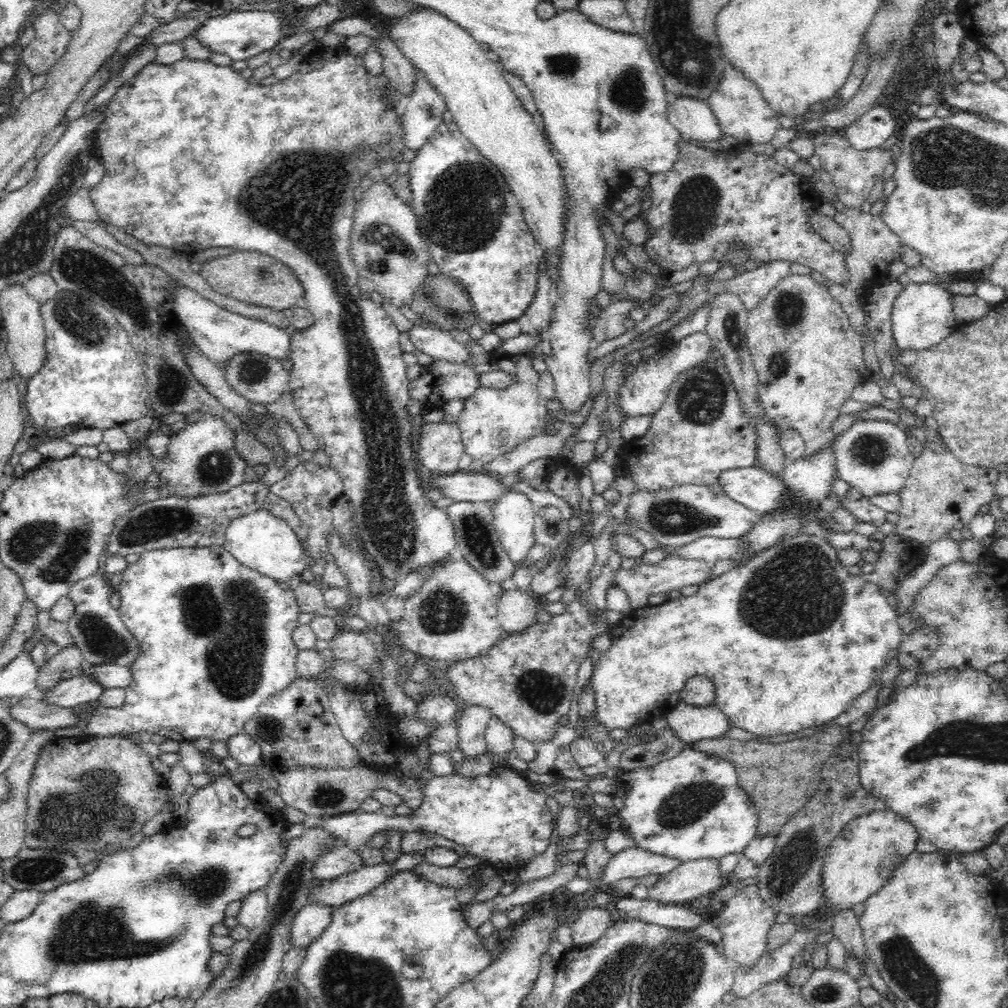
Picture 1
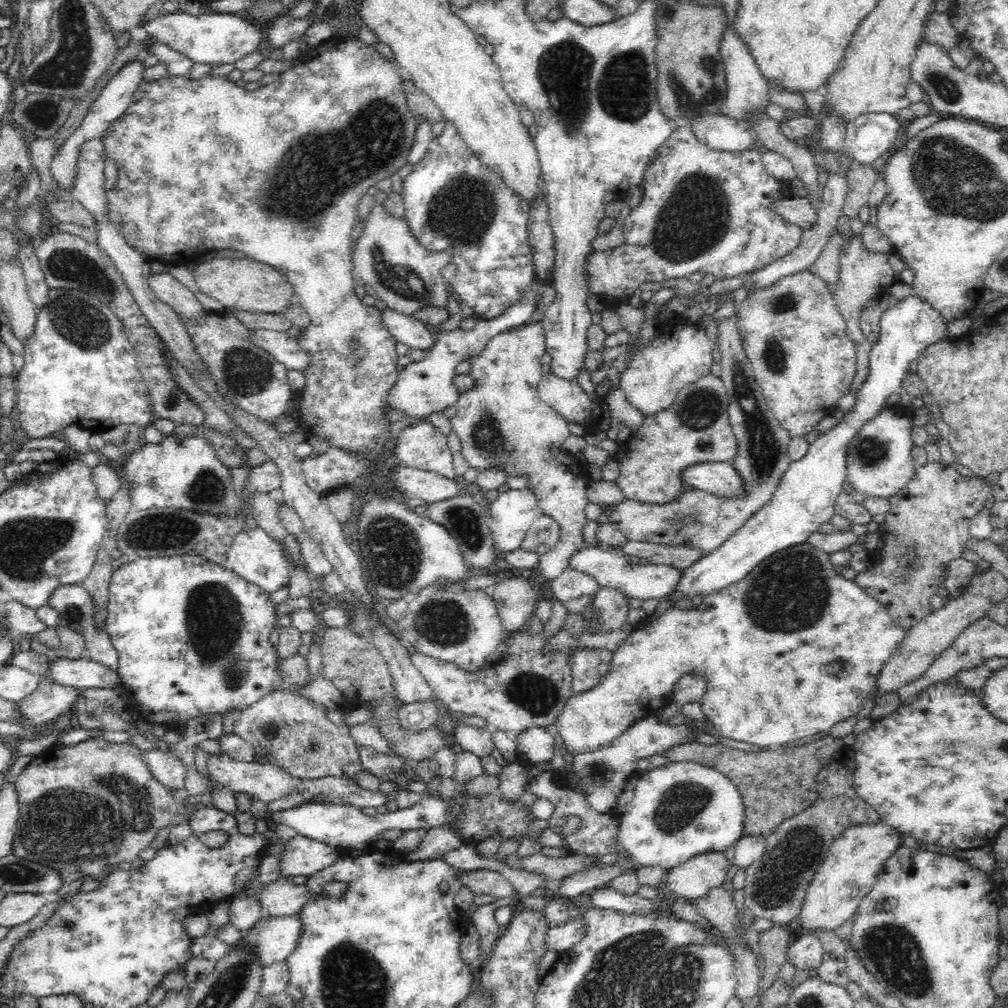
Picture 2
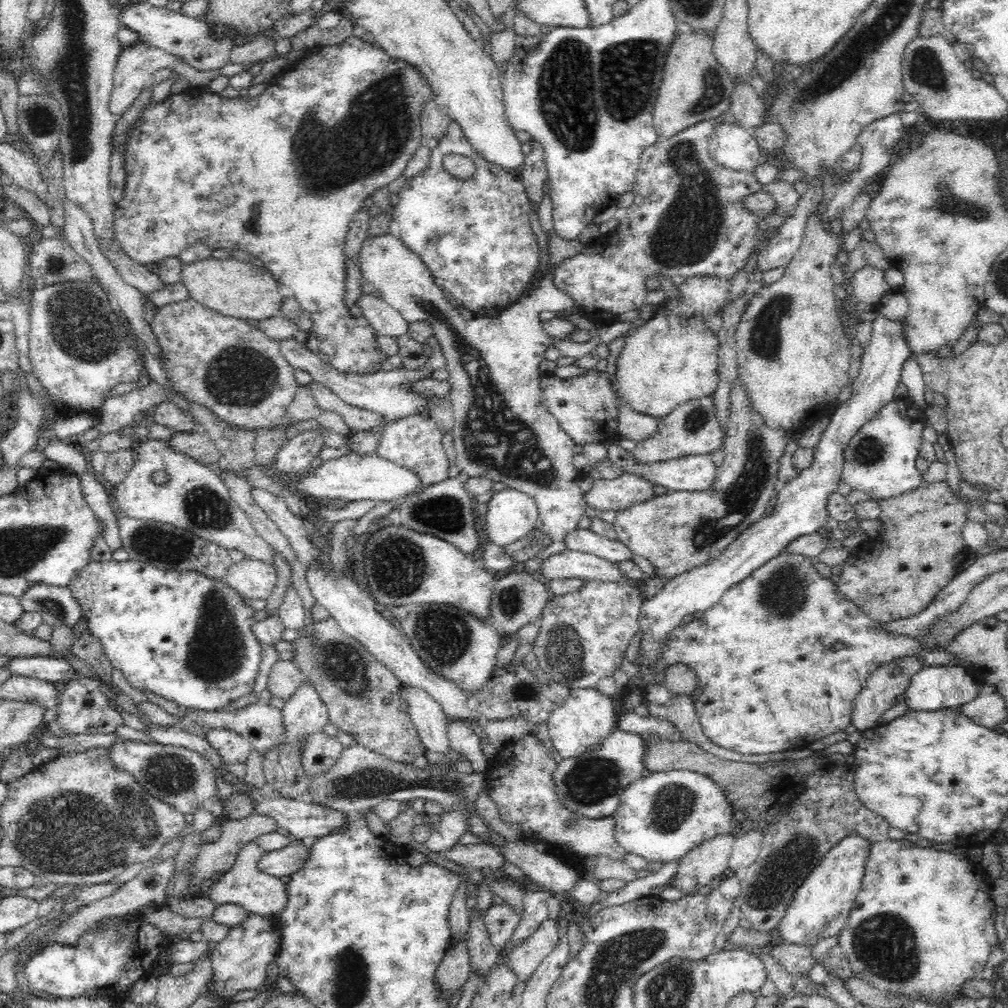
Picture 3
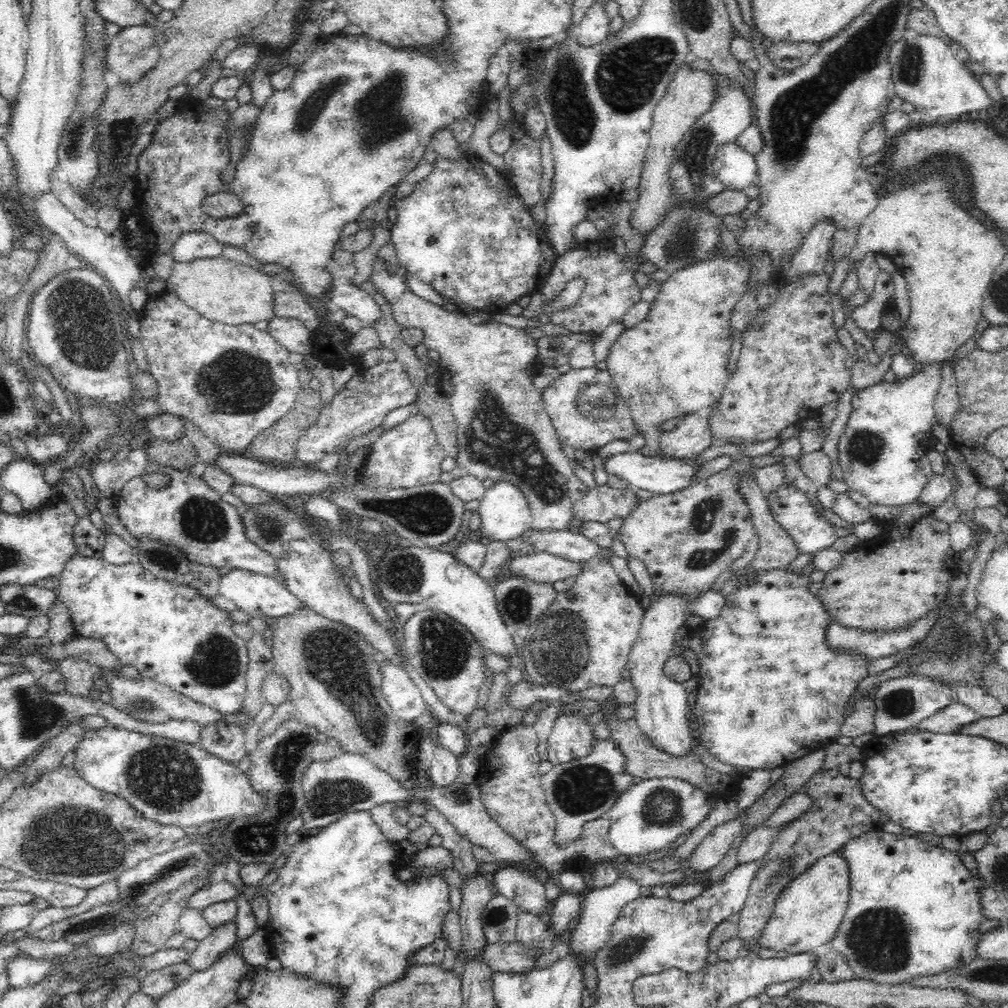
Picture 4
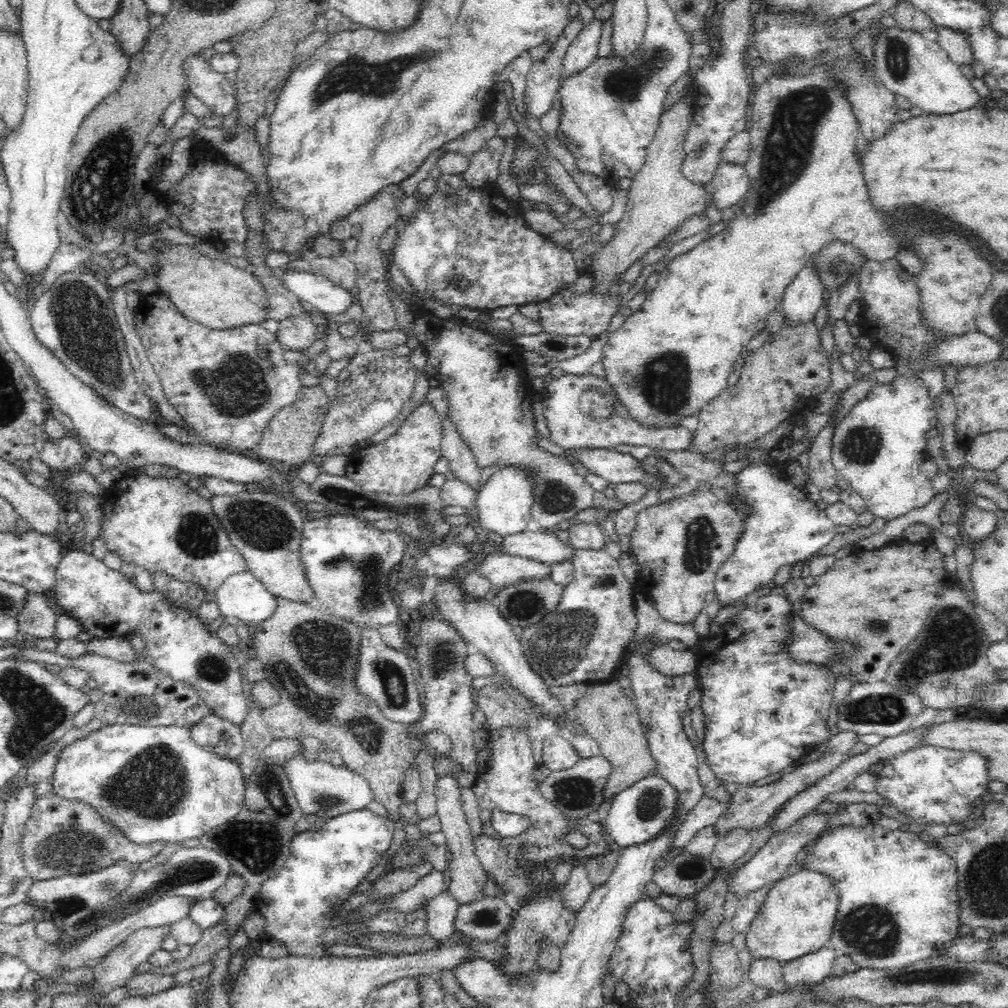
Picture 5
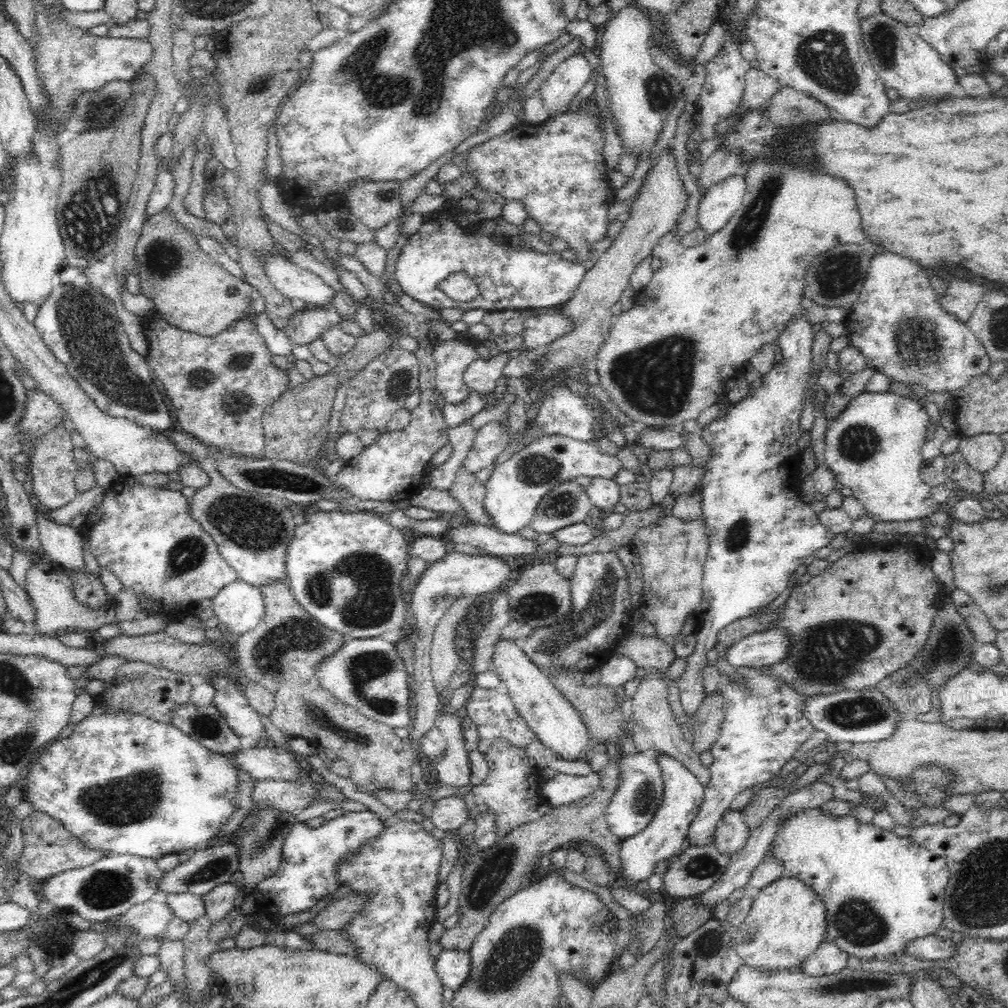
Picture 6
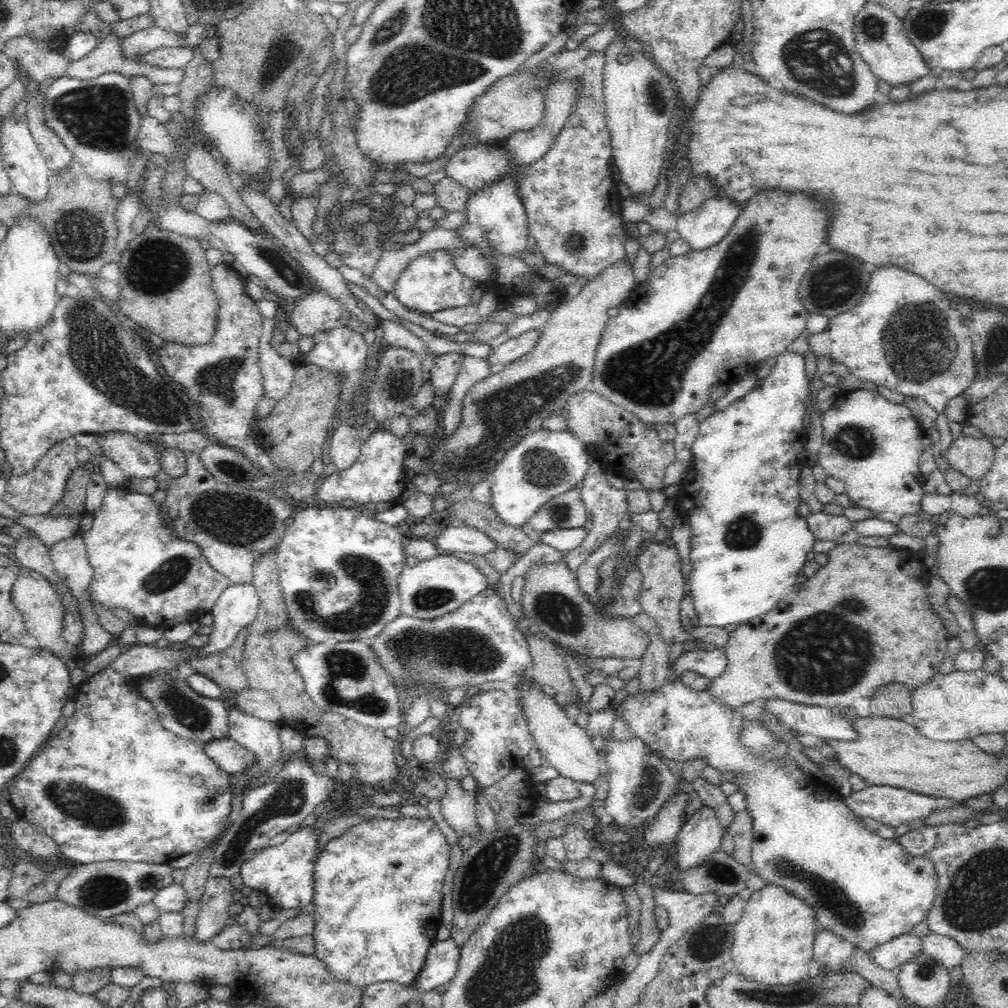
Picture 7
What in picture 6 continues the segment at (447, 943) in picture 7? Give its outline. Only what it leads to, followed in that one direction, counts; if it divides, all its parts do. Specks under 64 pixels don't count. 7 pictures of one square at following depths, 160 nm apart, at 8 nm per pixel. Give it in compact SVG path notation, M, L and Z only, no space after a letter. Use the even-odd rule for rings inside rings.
M443 950L435 960L435 969L443 986L458 990L468 978L470 956L465 951Z

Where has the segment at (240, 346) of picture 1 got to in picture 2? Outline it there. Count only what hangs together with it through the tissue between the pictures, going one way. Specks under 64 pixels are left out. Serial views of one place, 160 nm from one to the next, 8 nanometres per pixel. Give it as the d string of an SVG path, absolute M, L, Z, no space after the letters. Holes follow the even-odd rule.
M152 273L148 281L153 293L179 315L197 317L207 313L194 293L187 286L180 284L170 273ZM251 330L250 341L276 357L288 370L306 370L310 355L302 349L293 331Z

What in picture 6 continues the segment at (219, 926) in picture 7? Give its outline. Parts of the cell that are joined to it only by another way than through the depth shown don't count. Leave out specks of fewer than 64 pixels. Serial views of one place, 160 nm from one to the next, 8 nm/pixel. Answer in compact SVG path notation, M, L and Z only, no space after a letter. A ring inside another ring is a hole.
M226 882L201 896L205 906L205 920L210 923L222 920L224 916L235 908L234 900L236 900L238 892L239 889L236 885Z

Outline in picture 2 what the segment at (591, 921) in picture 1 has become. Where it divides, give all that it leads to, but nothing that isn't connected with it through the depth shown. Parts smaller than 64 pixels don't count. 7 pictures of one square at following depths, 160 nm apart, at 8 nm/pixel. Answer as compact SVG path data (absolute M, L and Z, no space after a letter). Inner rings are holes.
M580 914L574 919L568 919L562 926L550 926L545 932L545 950L556 950L560 953L576 946L583 937L585 927L584 917Z

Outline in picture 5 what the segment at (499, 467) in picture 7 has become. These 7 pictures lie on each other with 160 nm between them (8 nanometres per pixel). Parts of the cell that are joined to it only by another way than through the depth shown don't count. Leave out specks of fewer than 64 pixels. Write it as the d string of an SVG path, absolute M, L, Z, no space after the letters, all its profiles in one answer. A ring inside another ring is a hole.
M568 449L564 459L574 466L582 466L587 472L604 477L613 485L638 481L650 489L662 490L666 487L666 477L656 466L650 472L643 471L640 461L628 453L620 453L614 449ZM505 466L496 471L479 490L477 496L477 516L479 526L485 531L496 532L505 537L520 534L532 528L531 510L534 504L534 479L524 467Z

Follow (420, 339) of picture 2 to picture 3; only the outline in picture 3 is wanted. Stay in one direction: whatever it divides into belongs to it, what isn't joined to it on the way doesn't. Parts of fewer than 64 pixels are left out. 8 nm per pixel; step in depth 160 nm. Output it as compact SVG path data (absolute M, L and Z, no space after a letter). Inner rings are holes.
M362 293L355 303L362 309L362 314L378 335L384 334L394 338L407 335L409 323L380 297Z

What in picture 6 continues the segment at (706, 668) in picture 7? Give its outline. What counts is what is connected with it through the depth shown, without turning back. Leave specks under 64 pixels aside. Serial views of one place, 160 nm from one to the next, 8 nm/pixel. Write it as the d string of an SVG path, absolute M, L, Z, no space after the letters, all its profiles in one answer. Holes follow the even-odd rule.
M770 629L744 636L726 650L728 664L736 668L762 668L784 662L790 652L790 635Z

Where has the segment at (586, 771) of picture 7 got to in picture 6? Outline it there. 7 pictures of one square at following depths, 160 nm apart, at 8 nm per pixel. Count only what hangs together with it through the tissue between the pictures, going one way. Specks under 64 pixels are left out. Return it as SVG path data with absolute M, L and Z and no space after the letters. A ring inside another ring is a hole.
M511 637L498 638L492 660L493 670L505 682L516 710L536 738L564 760L584 760L586 748L591 743L587 727L572 703L553 685L548 674L531 662L521 643Z

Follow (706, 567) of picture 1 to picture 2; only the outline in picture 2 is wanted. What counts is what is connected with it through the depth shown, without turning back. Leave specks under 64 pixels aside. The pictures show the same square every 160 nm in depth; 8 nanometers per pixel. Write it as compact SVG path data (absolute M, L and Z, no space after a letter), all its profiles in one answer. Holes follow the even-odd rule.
M584 547L574 553L569 560L569 567L589 574L592 578L596 579L596 583L600 587L606 587L622 592L628 599L634 598L641 601L648 599L664 600L668 598L680 578L682 578L682 570L678 570L673 565L652 564L647 565L637 563L628 564L624 556L619 552L608 551L598 547Z

